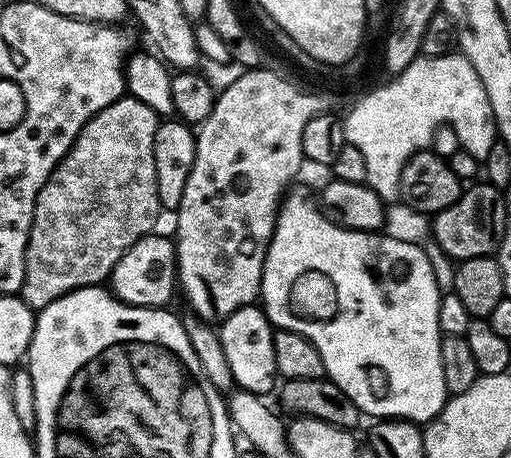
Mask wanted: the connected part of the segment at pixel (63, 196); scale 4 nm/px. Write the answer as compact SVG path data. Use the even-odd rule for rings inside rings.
M121 97L106 109L102 109L83 127L79 137L72 143L72 148L65 155L64 160L52 170L51 177L48 178L46 185L36 198L32 228L26 245L24 280L18 294L27 307L39 309L50 305L50 301L54 301L66 293L77 291L80 287L94 287L103 284L111 276L114 265L122 257L122 253L126 253L126 249L130 249L130 245L134 245L134 241L138 241L144 235L151 235L157 230L156 218L162 215L162 208L158 201L158 185L154 177L154 133L156 132L157 122L158 116L155 111L150 109L150 105L131 97Z

